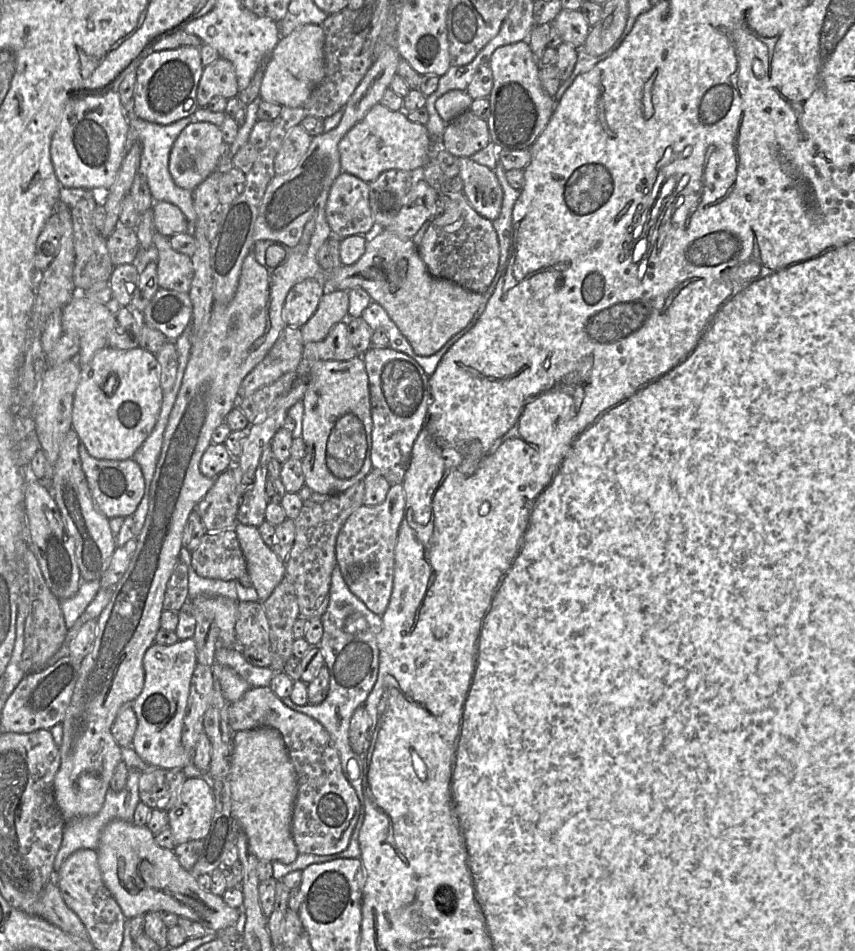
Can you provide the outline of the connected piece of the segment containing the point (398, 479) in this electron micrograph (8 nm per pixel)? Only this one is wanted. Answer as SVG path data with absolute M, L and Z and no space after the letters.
M370 347L362 358L369 379L371 416L373 422L371 434L372 469L379 471L390 485L401 484L409 467L414 442L422 429L430 402L429 376L422 367L407 354L390 347Z

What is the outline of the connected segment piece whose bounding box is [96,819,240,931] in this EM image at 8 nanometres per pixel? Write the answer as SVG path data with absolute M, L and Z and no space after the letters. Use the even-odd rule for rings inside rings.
M120 819L110 821L101 832L96 852L103 882L126 918L164 911L199 922L208 930L237 924L240 909L229 906L222 896L203 890L197 878L181 866L174 851L156 843L147 826Z

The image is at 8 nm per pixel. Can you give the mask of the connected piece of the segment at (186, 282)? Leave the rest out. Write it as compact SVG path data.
M156 232L153 245L158 250L158 284L159 288L181 293L189 293L194 277L194 269L190 256L175 251L169 238Z

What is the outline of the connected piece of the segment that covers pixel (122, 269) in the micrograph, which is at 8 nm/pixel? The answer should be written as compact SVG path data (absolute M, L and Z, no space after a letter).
M134 264L114 267L109 285L114 307L130 307L139 283L139 272Z

